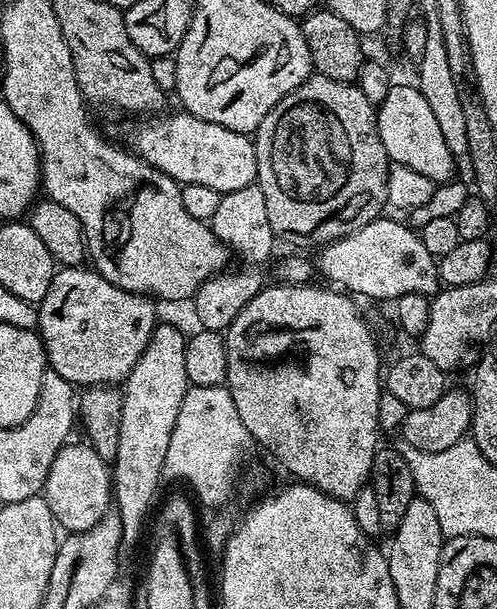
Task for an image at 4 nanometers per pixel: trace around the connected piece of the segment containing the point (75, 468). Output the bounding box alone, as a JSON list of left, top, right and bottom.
[41,441,113,534]

